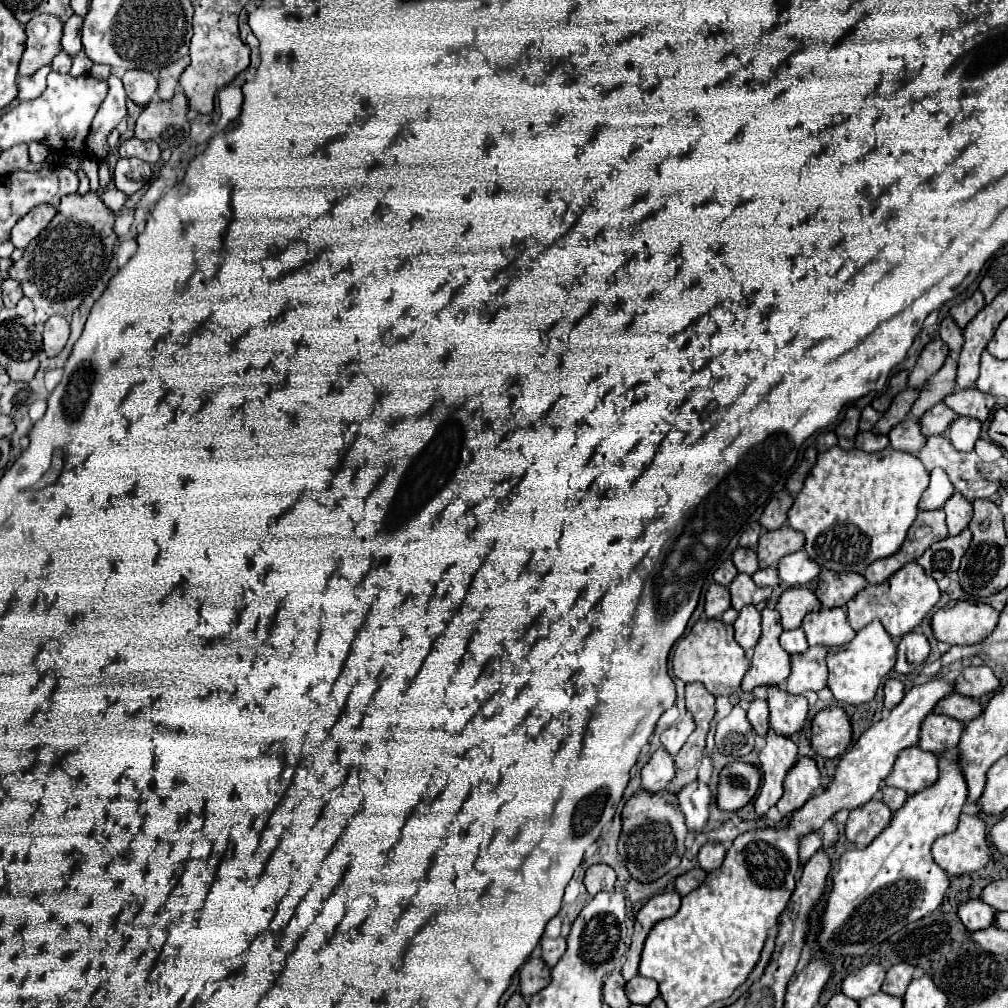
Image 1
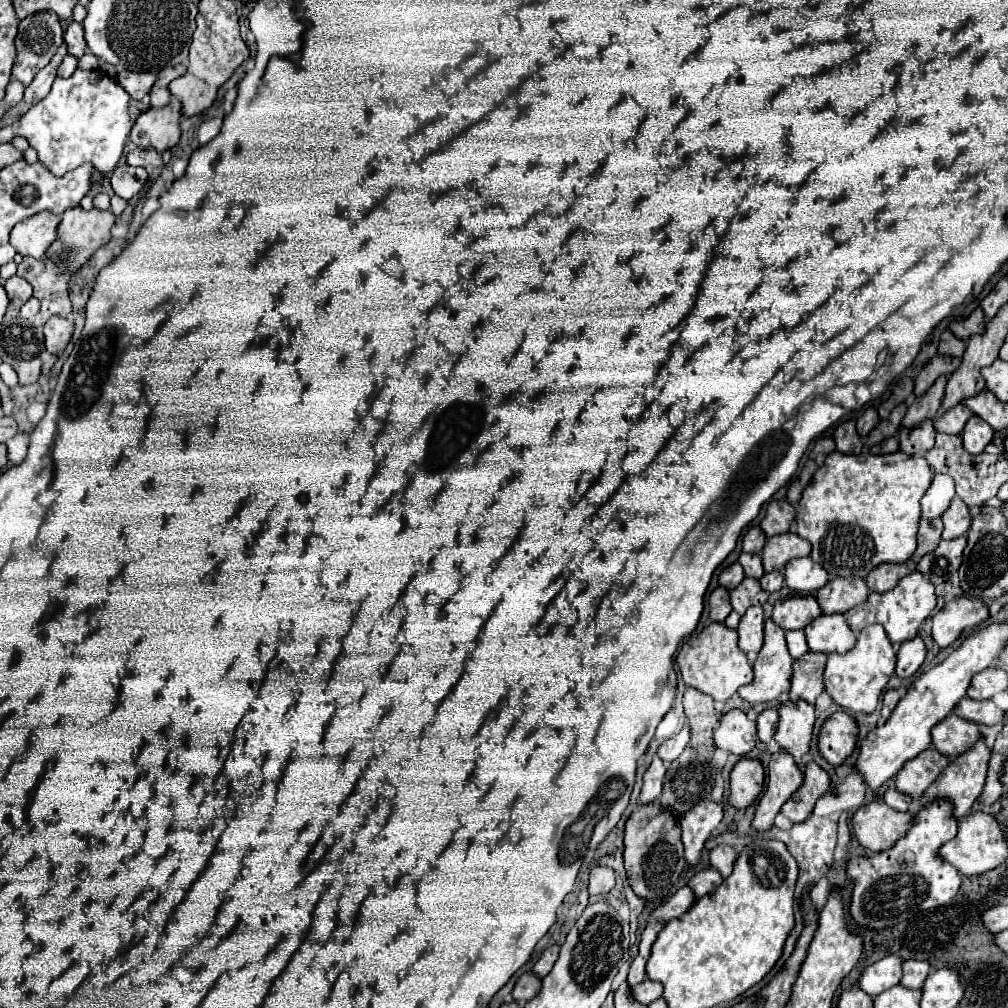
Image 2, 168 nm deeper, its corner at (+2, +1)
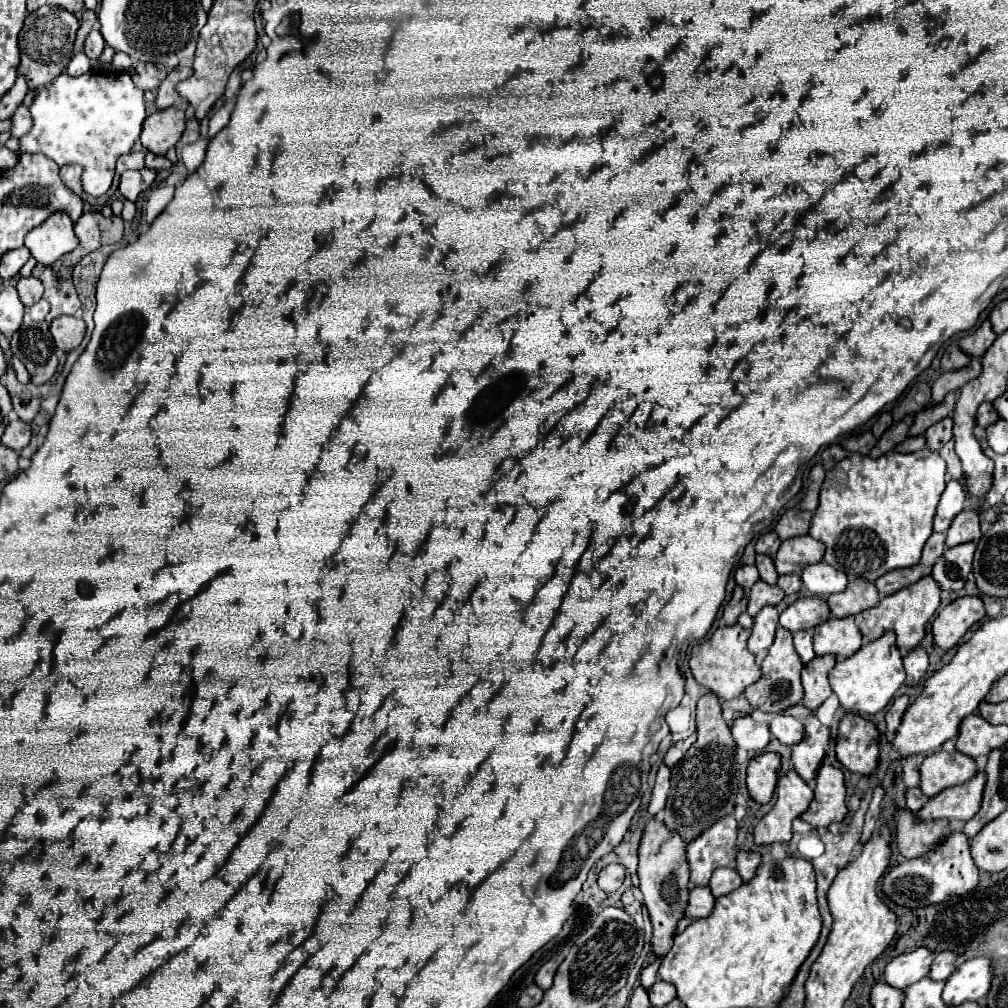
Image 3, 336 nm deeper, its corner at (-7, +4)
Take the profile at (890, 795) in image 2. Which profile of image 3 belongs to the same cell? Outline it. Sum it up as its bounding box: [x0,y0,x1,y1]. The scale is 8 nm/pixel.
[906,788,928,812]

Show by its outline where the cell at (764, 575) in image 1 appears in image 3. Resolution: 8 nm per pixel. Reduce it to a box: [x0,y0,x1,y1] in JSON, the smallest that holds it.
[778,574,802,594]

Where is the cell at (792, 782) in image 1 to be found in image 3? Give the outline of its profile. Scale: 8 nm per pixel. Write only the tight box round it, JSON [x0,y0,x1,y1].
[800,764,846,828]

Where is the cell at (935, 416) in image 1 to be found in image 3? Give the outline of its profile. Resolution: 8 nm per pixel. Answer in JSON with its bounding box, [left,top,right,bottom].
[976,402,1000,428]

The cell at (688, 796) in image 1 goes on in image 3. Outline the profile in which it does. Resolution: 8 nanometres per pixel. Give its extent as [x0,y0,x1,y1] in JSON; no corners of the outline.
[688,814,738,886]

